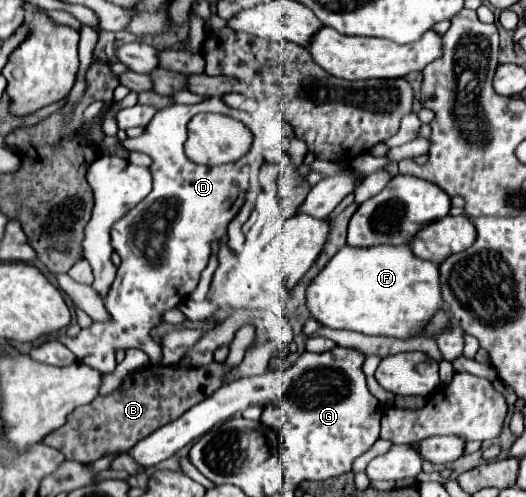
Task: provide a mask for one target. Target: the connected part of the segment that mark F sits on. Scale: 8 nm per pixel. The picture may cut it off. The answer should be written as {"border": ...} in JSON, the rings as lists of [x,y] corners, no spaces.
{"border":[[[345,245],[329,259],[305,291],[305,305],[309,307],[311,317],[323,327],[399,339],[415,337],[419,327],[423,329],[425,323],[439,311],[439,303],[439,267],[431,261],[415,257],[405,245],[377,245],[371,249],[355,249]]]}

